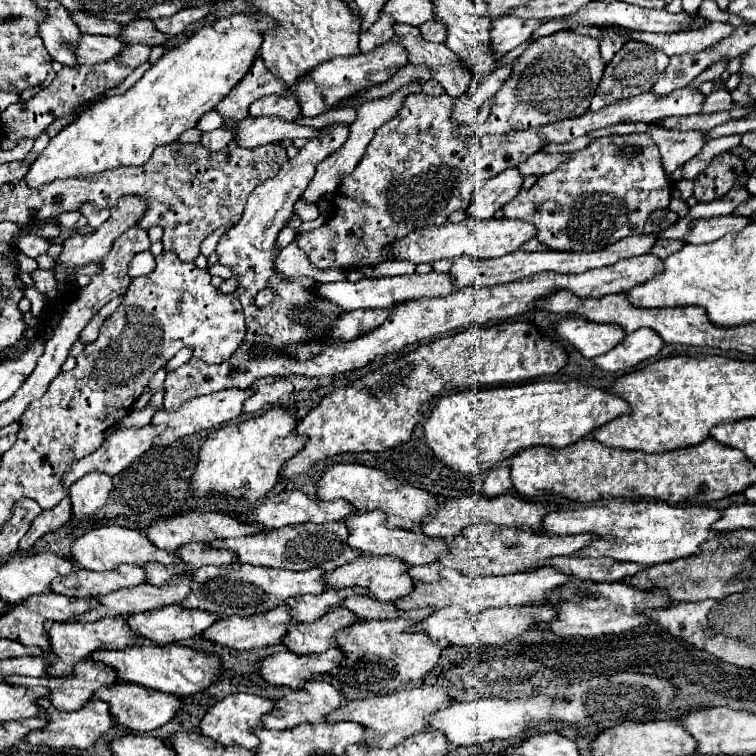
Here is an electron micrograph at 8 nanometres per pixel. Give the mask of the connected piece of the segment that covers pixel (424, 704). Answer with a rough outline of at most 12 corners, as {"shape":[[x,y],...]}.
{"shape":[[424,685],[348,701],[330,723],[366,727],[366,743],[396,747],[450,703]]}

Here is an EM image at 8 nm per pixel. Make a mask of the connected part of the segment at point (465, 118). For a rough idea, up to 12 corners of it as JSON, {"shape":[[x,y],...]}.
{"shape":[[462,95],[454,105],[457,125],[474,123],[478,109],[474,95]]}

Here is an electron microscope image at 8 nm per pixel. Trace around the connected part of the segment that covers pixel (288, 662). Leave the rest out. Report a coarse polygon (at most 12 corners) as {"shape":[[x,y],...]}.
{"shape":[[340,647],[320,655],[280,651],[260,661],[272,685],[298,689],[338,669]]}

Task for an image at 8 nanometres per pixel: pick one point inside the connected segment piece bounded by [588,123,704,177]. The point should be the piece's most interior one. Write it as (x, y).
(675, 147)

